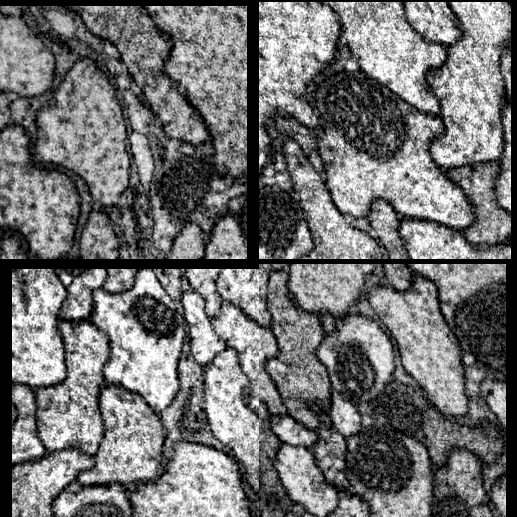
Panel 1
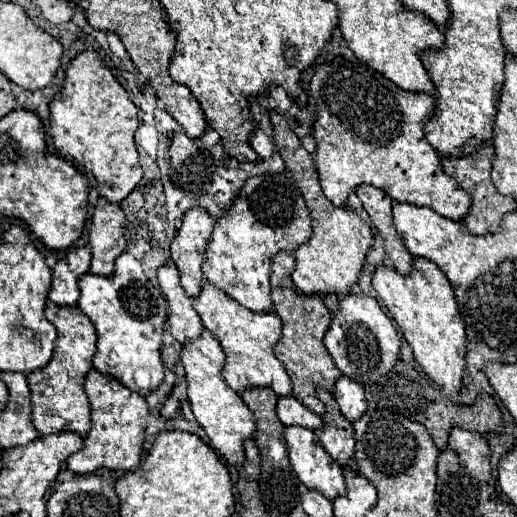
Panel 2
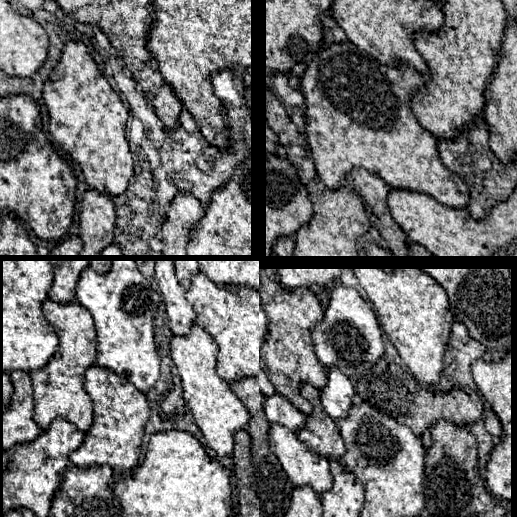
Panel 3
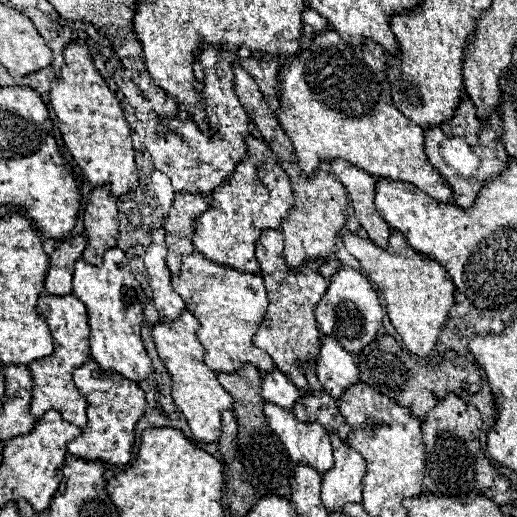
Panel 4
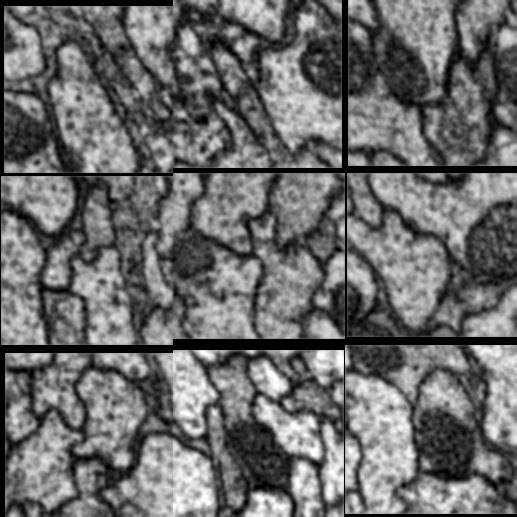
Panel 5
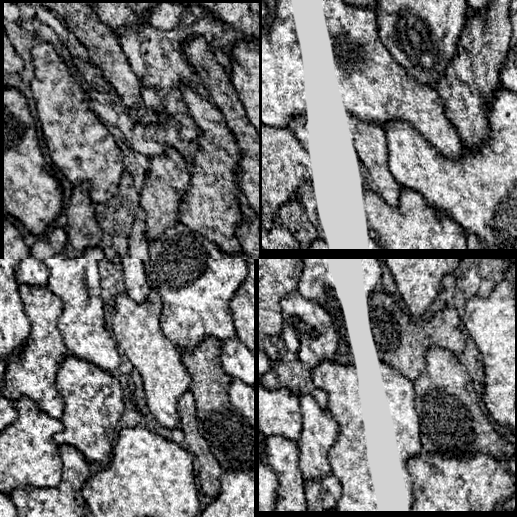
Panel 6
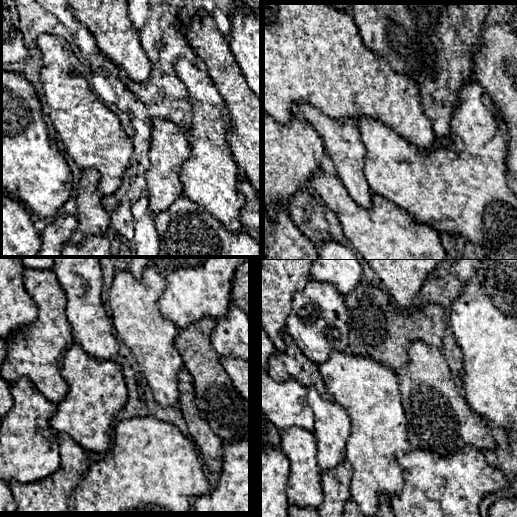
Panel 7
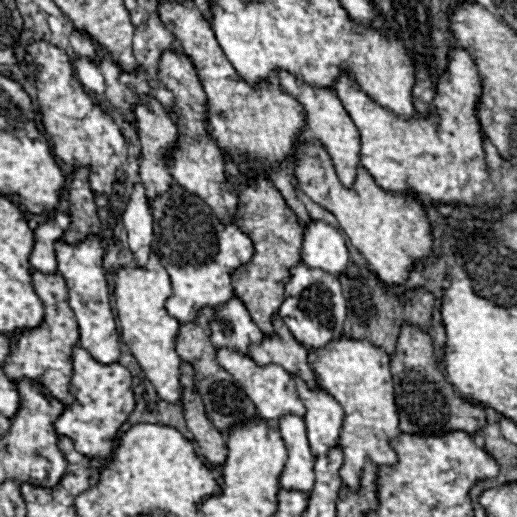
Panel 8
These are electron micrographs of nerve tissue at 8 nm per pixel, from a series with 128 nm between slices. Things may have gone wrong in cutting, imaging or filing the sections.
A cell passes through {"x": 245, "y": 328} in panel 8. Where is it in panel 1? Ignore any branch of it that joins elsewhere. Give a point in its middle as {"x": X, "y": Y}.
{"x": 289, "y": 431}

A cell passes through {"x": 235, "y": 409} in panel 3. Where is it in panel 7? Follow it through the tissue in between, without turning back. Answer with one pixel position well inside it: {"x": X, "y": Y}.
{"x": 138, "y": 323}

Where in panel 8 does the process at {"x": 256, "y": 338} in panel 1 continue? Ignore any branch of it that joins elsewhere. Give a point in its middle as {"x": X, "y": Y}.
{"x": 200, "y": 253}

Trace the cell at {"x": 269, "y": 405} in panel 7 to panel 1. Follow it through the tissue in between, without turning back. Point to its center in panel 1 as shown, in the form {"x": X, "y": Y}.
{"x": 305, "y": 483}

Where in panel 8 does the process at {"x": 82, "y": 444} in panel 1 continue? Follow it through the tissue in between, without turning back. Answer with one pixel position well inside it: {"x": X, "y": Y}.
{"x": 44, "y": 354}

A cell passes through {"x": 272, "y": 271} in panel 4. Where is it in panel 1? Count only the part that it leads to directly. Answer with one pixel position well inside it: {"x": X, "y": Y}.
{"x": 301, "y": 380}

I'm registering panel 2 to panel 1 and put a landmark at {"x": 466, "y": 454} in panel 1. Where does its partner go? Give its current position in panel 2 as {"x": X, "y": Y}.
{"x": 478, "y": 449}

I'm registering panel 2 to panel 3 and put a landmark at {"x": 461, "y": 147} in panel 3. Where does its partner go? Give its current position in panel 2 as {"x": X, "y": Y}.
{"x": 454, "y": 150}

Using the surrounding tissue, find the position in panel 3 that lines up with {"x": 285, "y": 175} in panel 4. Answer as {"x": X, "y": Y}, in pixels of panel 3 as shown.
{"x": 292, "y": 172}

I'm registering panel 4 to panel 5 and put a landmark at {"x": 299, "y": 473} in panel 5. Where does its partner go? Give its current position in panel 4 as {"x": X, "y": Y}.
{"x": 300, "y": 468}

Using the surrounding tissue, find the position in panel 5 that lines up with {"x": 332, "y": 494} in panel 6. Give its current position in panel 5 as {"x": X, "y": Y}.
{"x": 350, "y": 493}

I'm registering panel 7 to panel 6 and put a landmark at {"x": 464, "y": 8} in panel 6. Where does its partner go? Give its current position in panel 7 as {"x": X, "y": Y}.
{"x": 450, "y": 27}

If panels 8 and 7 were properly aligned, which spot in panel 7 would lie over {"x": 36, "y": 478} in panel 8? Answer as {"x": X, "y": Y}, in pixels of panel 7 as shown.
{"x": 25, "y": 471}

